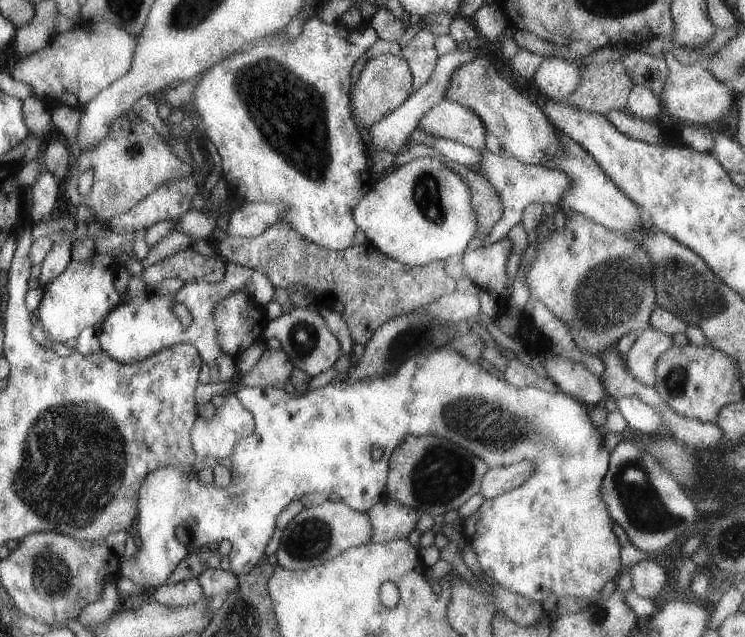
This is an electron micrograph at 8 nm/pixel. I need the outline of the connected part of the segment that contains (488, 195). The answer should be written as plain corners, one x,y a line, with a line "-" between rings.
440,156
440,160
442,164
445,164
446,167
452,169
458,176
461,176
469,188
470,204
474,209
475,219
477,220
476,232
472,242
476,246
482,246
481,242
500,220
503,213
503,206
498,193
478,169
470,165
461,165
449,161
442,156

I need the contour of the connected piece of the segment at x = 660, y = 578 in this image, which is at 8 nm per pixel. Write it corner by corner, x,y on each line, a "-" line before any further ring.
650,556
627,569
632,577
634,592
638,596
652,600
664,588
666,582
664,570

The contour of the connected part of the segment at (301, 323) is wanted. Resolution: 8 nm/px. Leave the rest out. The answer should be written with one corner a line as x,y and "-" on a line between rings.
315,306
292,309
288,314
282,313
280,317
268,322
268,326
262,330
262,340
270,338
278,338
282,344
281,349
286,352
290,362
309,374
311,378
332,369
341,356
338,338
328,329

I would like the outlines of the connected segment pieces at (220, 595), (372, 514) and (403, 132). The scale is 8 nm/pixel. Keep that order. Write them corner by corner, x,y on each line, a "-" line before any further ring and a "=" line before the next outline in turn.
219,567
208,568
197,576
204,597
211,602
211,609
216,612
226,595
238,586
238,576
226,572
=
382,499
366,512
372,526
370,540
380,543
407,538
408,534
416,528
420,515
419,511
395,500
=
456,50
439,56
430,78
420,88
418,88
418,90
411,93
411,95
398,108
395,108
392,112
383,115
377,123
374,123
369,128
370,142
372,143
372,146
374,146
376,150
386,150
393,154
403,151
409,144
409,141
412,138
412,133
419,127
418,121
435,104
438,104
442,99
444,99
447,84
450,80
450,75
454,72
454,69
458,68
465,62
471,61
474,57
482,55
488,56
488,54
488,51
476,50
474,52
461,52

